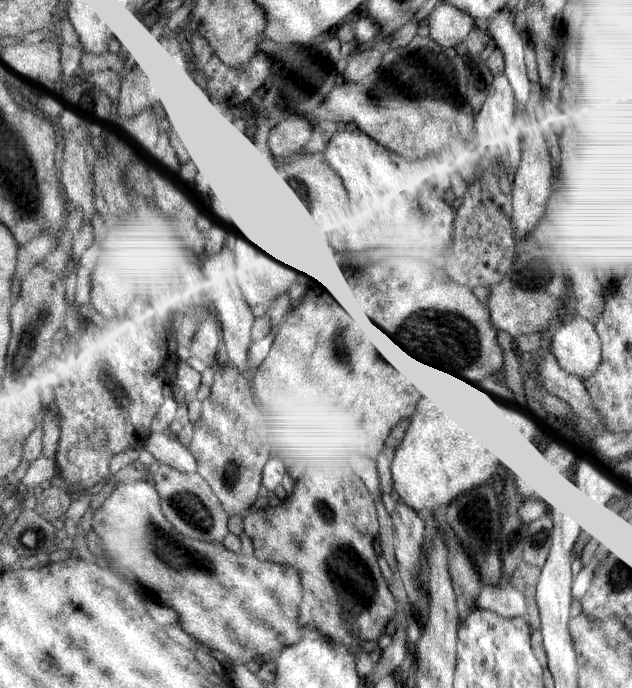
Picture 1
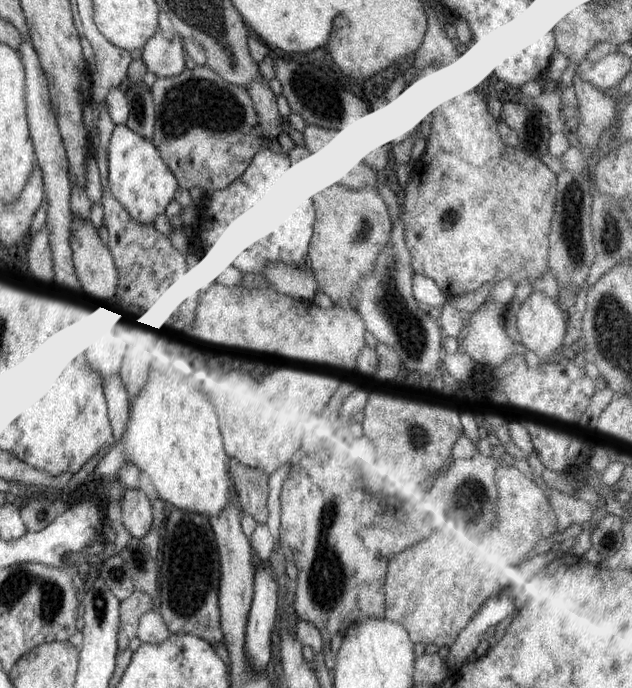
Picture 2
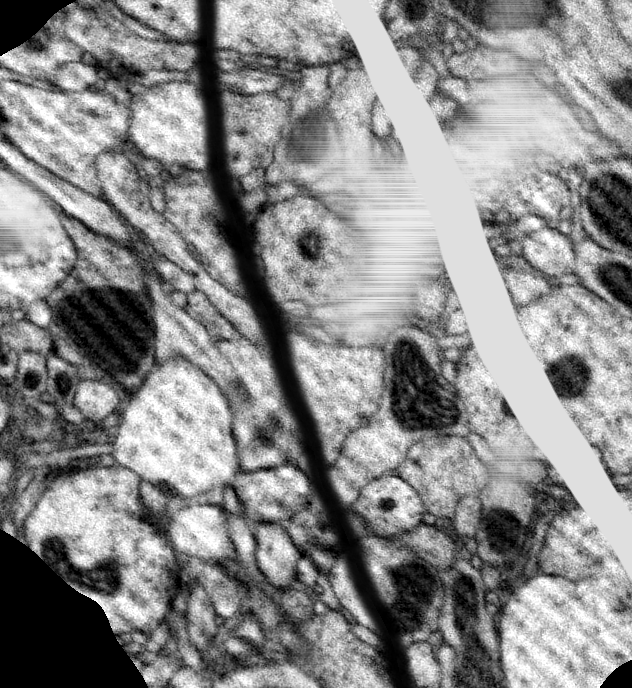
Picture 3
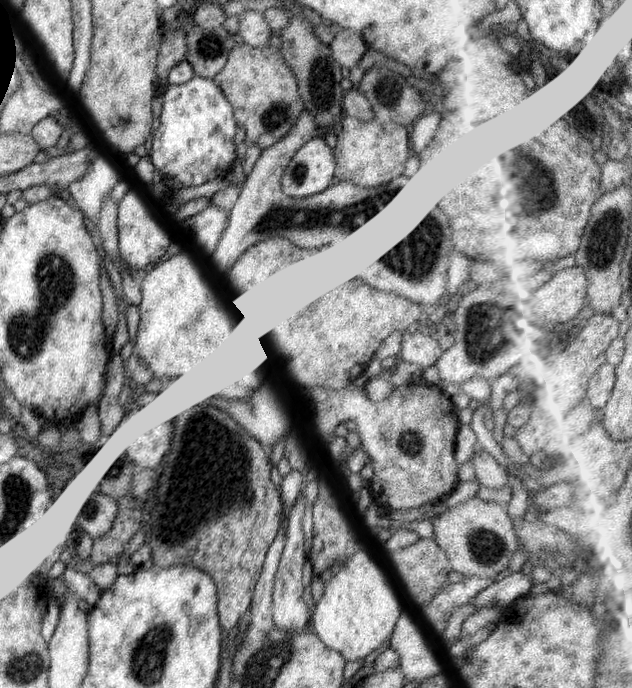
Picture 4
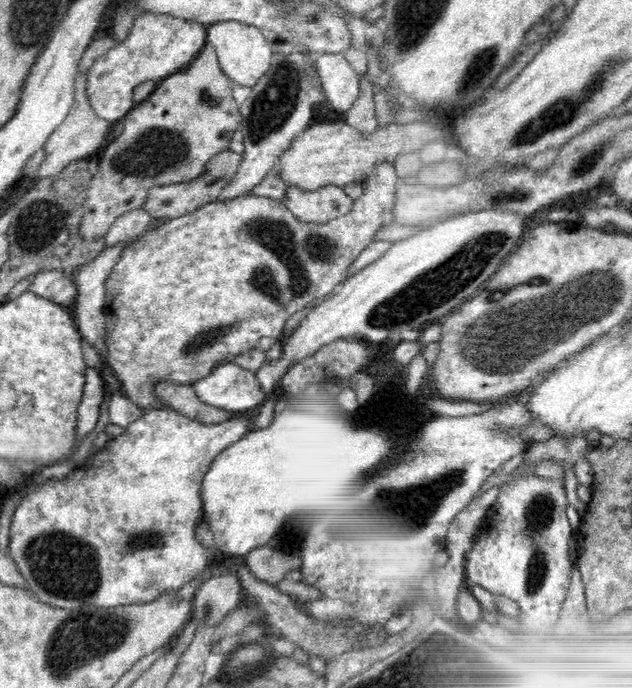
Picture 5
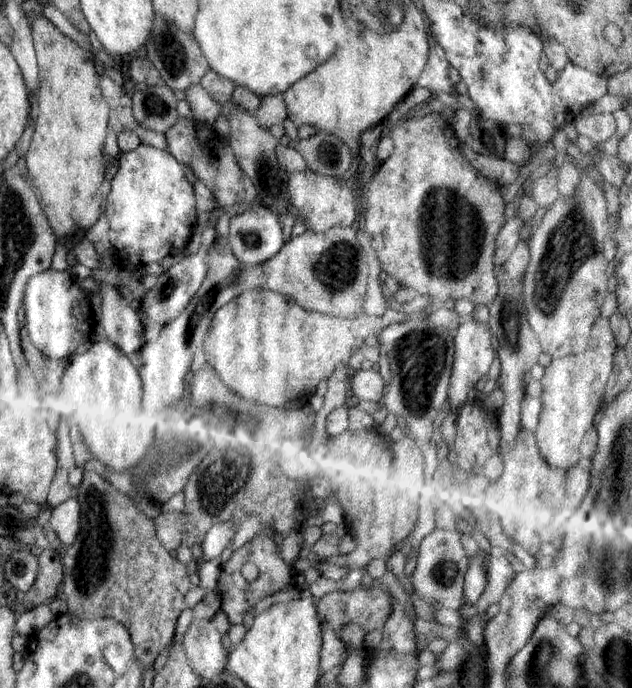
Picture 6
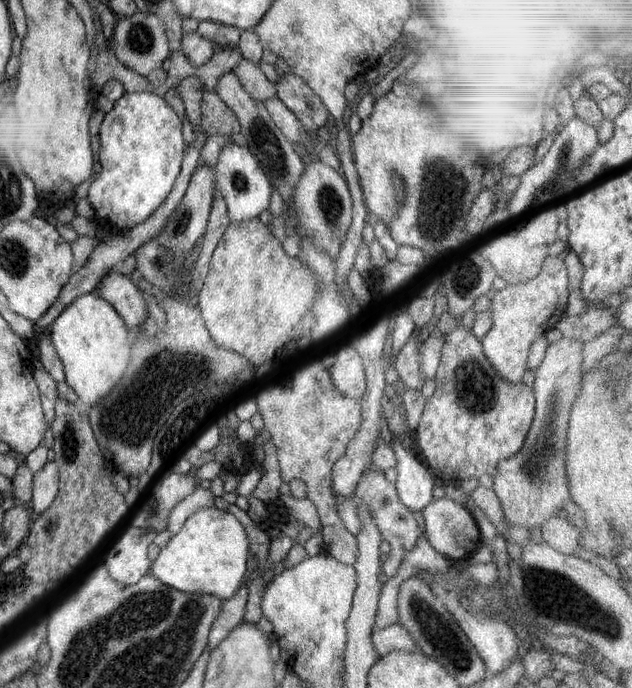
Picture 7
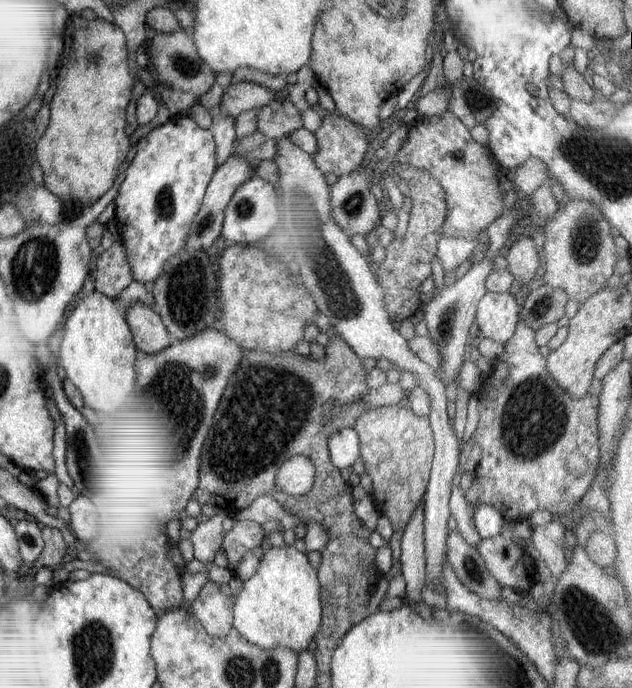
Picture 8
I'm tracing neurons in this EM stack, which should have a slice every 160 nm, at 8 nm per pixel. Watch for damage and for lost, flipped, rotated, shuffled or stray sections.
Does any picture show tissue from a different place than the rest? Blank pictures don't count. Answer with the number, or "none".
5

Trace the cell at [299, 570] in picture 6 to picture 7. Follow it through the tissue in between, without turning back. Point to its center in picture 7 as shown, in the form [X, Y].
[309, 423]

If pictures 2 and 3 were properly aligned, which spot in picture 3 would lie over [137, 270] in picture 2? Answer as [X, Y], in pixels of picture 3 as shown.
[311, 539]

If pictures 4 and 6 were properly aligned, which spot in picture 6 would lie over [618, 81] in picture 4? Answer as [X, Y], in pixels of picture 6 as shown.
[540, 115]

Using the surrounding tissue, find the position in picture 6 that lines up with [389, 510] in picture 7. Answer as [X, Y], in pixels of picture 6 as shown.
[454, 586]

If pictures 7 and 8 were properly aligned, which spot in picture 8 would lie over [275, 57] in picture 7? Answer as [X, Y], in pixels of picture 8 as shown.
[319, 96]

